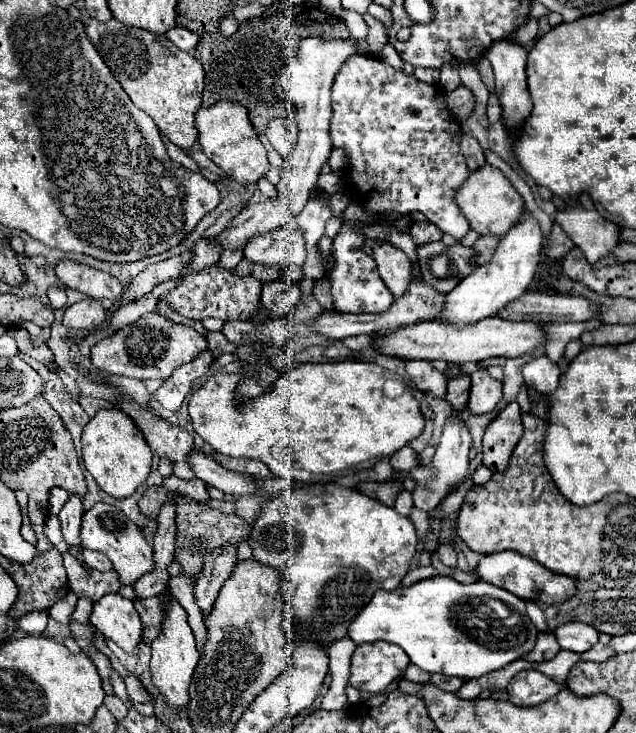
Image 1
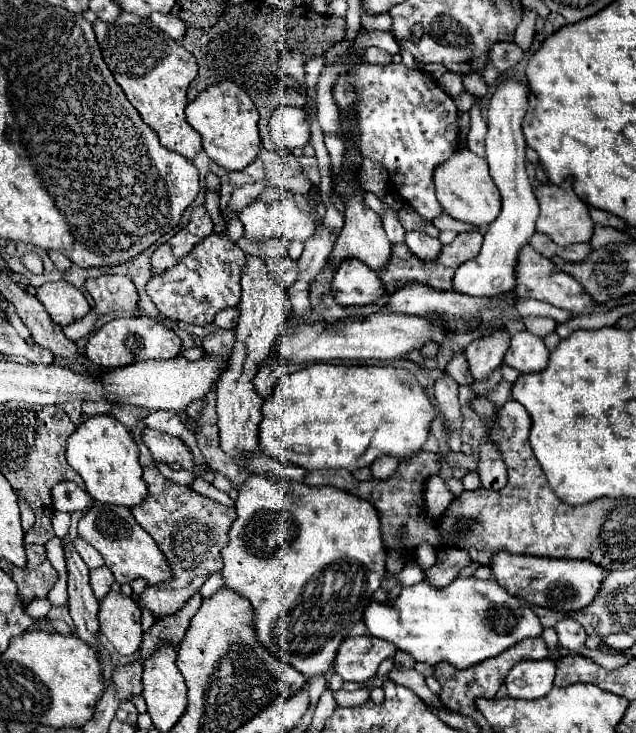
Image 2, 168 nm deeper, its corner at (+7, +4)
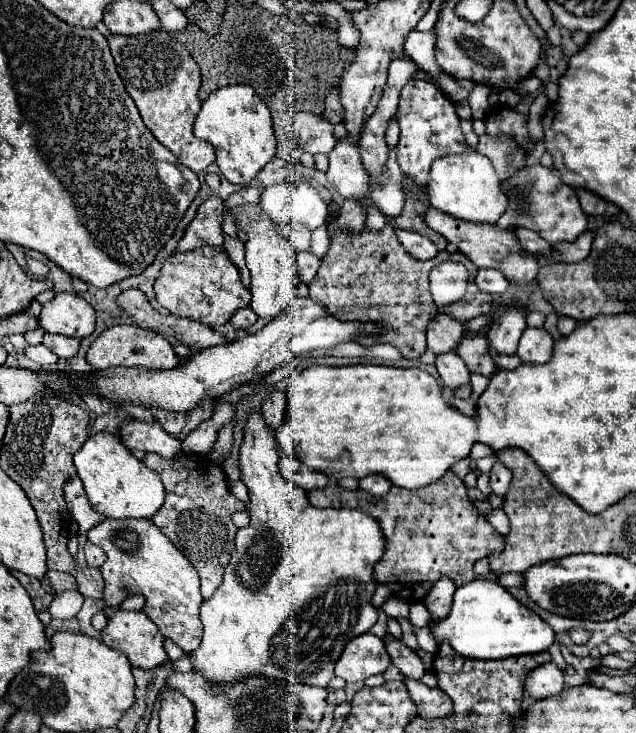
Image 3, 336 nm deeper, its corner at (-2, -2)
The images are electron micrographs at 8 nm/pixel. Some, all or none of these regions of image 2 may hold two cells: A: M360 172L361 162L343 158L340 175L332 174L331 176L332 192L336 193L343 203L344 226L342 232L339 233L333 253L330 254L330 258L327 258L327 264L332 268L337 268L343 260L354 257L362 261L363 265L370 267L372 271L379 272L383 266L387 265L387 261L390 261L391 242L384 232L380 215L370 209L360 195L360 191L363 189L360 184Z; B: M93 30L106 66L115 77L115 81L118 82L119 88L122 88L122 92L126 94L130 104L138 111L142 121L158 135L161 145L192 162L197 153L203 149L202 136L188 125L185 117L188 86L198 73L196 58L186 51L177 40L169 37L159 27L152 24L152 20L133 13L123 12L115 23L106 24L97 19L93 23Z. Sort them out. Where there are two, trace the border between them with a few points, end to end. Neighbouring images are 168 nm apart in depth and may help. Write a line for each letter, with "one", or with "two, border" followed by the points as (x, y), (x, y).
A: one
B: one

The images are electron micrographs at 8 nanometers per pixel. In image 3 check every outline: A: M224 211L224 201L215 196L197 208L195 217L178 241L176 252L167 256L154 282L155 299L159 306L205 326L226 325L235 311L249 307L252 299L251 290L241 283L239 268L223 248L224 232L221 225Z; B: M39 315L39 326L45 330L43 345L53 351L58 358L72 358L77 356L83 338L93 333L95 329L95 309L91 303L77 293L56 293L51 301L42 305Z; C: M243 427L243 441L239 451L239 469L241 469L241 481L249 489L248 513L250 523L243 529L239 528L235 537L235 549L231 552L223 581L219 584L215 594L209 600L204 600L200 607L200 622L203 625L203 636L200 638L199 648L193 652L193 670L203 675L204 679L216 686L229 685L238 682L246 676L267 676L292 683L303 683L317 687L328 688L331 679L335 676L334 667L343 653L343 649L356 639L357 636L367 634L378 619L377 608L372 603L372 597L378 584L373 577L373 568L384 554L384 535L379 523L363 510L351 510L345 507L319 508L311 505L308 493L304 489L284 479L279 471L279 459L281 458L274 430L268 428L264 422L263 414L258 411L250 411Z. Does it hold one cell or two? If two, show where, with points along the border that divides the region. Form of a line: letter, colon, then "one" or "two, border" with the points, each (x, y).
A: two, border (222, 247), (204, 244), (189, 251), (176, 252)
B: two, border (45, 332), (74, 336), (81, 340)
C: one

